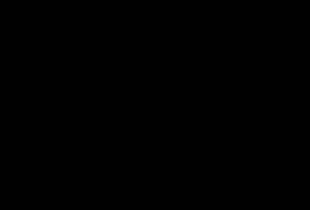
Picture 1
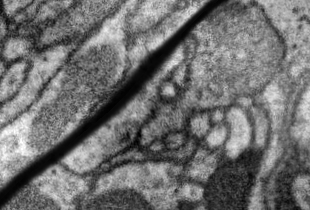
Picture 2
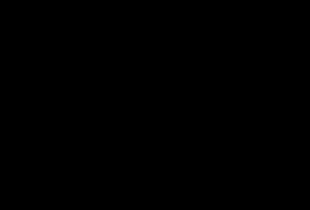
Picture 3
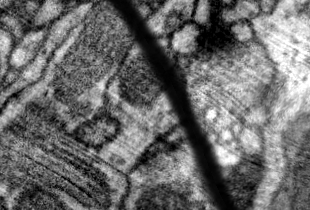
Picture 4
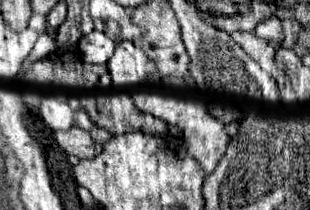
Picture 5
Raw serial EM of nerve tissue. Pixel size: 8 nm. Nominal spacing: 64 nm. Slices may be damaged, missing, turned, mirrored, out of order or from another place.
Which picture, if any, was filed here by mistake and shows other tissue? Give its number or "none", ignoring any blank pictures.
none

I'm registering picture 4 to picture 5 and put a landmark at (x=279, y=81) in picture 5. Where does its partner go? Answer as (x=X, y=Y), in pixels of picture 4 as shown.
(x=48, y=51)

